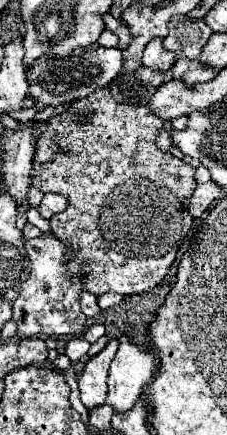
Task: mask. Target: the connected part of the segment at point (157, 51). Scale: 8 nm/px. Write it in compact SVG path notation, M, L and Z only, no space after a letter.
M153 38L145 50L143 50L143 66L153 70L169 70L173 66L175 54L165 50L161 44L161 38Z

